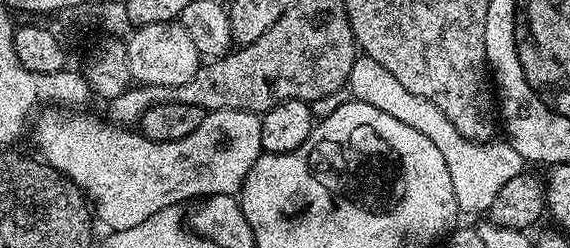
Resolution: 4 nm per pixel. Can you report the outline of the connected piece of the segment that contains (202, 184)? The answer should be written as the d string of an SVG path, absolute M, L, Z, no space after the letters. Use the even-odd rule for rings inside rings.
M46 110L37 120L38 126L35 130L33 127L32 136L34 132L34 140L42 151L41 159L51 164L56 171L63 172L86 193L93 215L99 221L102 219L110 232L132 230L132 226L140 226L144 218L152 218L152 214L160 214L160 210L165 208L185 205L185 200L197 201L208 196L233 196L241 193L244 178L248 178L248 170L252 170L256 158L263 155L260 142L262 118L257 112L207 111L200 126L196 126L196 130L188 134L188 138L168 142L150 140L141 131L105 119L102 121L98 116L89 116L86 110Z

